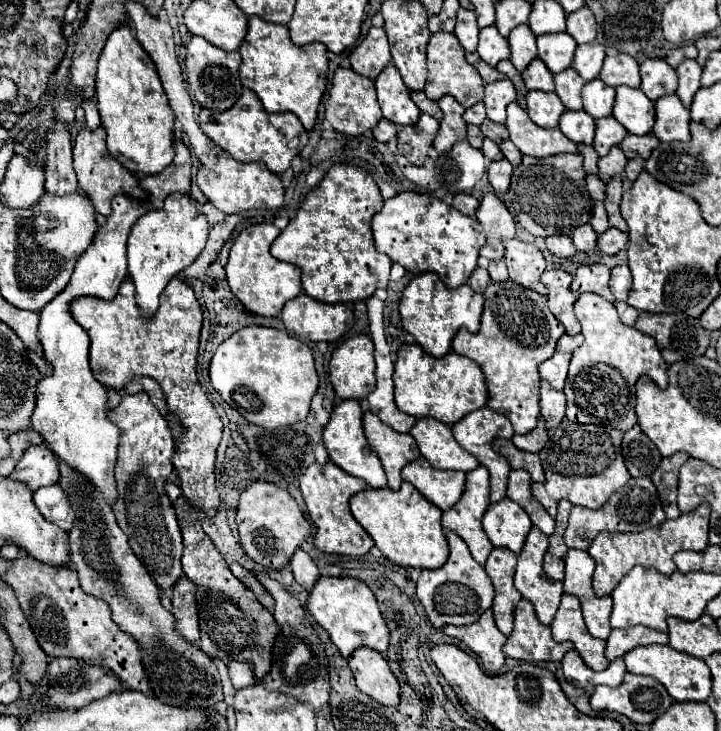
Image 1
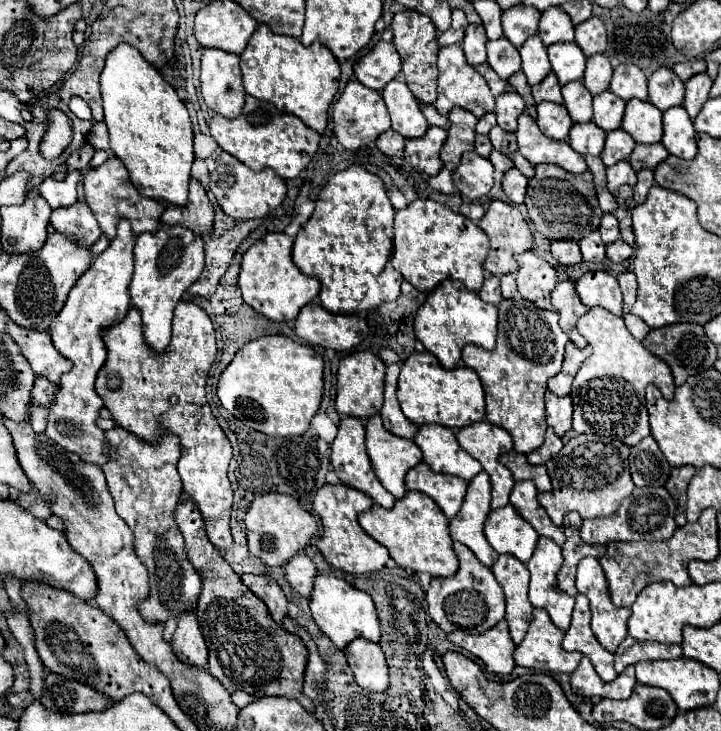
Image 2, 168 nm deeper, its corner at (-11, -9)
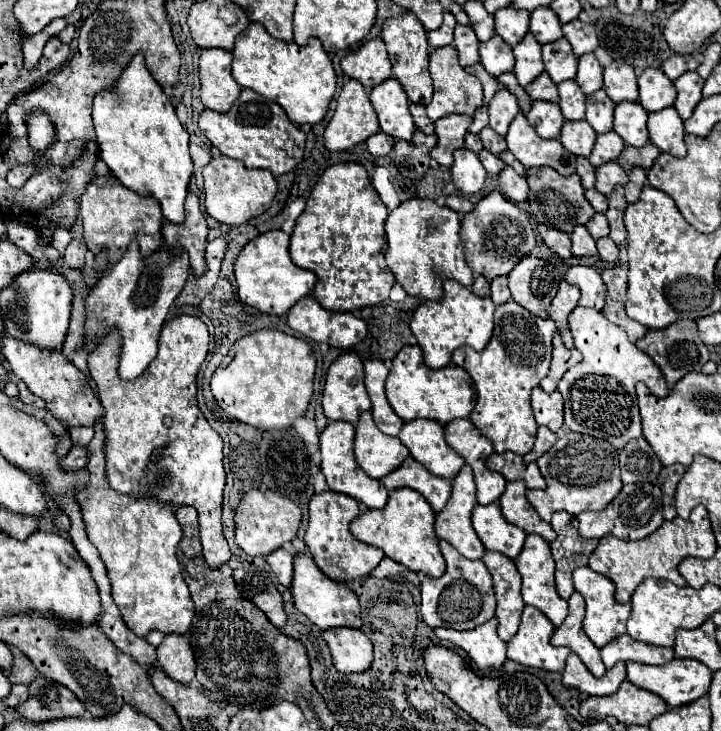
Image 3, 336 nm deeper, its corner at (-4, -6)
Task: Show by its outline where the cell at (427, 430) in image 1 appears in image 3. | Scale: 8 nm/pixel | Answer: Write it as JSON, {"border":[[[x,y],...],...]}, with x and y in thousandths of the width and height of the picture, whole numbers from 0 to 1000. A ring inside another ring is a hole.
{"border":[[[599,573],[563,576],[552,601],[599,650],[627,655],[644,636],[644,628],[621,614],[621,606],[616,603],[616,584]]]}

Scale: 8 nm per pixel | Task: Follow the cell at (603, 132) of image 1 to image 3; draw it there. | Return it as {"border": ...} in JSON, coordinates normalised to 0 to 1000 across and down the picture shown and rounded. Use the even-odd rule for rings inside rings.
{"border":[[[854,179],[835,182],[827,190],[824,207],[818,209],[816,220],[818,220],[821,228],[832,228],[832,226],[838,226],[843,220],[857,218],[857,212],[863,209],[863,204],[865,204],[865,193],[863,193],[863,187],[857,187]]]}

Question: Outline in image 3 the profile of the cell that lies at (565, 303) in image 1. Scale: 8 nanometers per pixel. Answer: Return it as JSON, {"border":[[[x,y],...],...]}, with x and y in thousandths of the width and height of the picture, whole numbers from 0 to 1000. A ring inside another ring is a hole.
{"border":[[[779,384],[777,387],[777,395],[774,395],[774,404],[766,409],[766,415],[760,420],[760,434],[771,442],[777,458],[779,458],[779,466],[782,466],[782,472],[788,477],[796,475],[793,456],[788,450],[788,431],[802,417],[802,409],[804,409],[804,398],[799,393],[788,390],[785,384]]]}

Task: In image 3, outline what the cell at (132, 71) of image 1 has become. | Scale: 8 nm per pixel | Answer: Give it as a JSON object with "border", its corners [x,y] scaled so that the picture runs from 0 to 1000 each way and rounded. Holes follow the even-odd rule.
{"border":[[[189,75],[186,83],[180,83],[155,124],[133,130],[128,160],[139,218],[150,226],[155,239],[180,261],[219,272],[225,291],[236,305],[255,305],[255,272],[269,234],[261,209],[261,182],[247,166],[225,119],[205,100],[197,75]]]}

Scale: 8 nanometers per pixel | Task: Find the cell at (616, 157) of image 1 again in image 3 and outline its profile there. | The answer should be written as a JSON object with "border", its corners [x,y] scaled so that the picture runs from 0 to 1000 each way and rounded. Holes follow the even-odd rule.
{"border":[[[843,220],[827,231],[827,259],[838,267],[846,267],[852,253],[868,253],[868,250],[871,239],[854,220]]]}

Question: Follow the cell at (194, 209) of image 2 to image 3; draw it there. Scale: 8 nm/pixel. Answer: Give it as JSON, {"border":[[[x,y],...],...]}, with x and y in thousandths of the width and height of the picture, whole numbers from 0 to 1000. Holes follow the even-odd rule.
{"border":[[[264,264],[258,269],[258,302],[252,308],[227,305],[225,321],[233,335],[247,332],[264,349],[264,368],[272,379],[283,376],[283,371],[288,368],[286,357],[283,357],[288,311],[286,311],[286,300],[280,297],[277,278],[275,278],[272,267]]]}

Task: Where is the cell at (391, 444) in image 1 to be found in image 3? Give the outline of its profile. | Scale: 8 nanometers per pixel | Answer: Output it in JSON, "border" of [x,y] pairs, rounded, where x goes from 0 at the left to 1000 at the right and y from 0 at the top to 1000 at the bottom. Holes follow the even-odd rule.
{"border":[[[505,562],[494,581],[491,622],[497,636],[516,653],[530,655],[541,644],[552,642],[569,622],[552,598],[538,598],[521,587],[516,565]]]}

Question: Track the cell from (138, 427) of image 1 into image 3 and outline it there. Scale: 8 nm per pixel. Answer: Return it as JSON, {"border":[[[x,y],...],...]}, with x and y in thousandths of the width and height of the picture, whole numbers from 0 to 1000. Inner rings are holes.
{"border":[[[133,579],[130,598],[122,606],[119,644],[125,655],[117,669],[105,672],[105,683],[114,696],[119,732],[136,751],[155,795],[158,825],[172,852],[191,871],[202,871],[208,863],[225,863],[230,869],[258,866],[269,844],[269,825],[244,762],[252,724],[230,688],[214,680],[186,683],[161,674],[147,658],[144,633],[144,584]]]}

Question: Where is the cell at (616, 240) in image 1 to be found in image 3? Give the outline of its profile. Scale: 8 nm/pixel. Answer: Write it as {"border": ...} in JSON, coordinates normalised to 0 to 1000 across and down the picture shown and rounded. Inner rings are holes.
{"border":[[[840,324],[840,327],[829,327],[827,335],[829,335],[829,346],[832,346],[832,352],[835,352],[838,357],[843,357],[843,360],[857,360],[857,338],[854,338],[854,332],[849,332],[849,330]]]}

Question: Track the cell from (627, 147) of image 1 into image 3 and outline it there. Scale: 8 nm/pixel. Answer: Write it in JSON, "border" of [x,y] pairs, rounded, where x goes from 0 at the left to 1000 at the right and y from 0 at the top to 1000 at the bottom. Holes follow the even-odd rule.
{"border":[[[896,196],[893,201],[871,201],[868,198],[854,220],[860,223],[860,228],[865,234],[874,234],[877,228],[890,228],[893,234],[899,234],[913,212],[915,212],[915,204],[910,204],[910,198],[904,198],[904,196]]]}

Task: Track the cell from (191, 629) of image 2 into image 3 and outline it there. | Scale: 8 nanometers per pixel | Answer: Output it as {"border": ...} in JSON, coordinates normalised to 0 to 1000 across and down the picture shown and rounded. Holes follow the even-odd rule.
{"border":[[[230,869],[225,882],[219,885],[219,912],[225,912],[225,918],[252,934],[252,937],[264,937],[269,929],[269,893],[264,888],[264,880],[255,869]]]}

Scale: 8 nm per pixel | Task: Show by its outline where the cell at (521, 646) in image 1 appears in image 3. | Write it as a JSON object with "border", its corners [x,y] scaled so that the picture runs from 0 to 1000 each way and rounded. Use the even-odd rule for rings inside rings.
{"border":[[[730,828],[718,866],[705,877],[705,902],[755,918],[779,918],[791,888],[763,882],[766,866],[768,855],[760,844],[749,833]]]}

